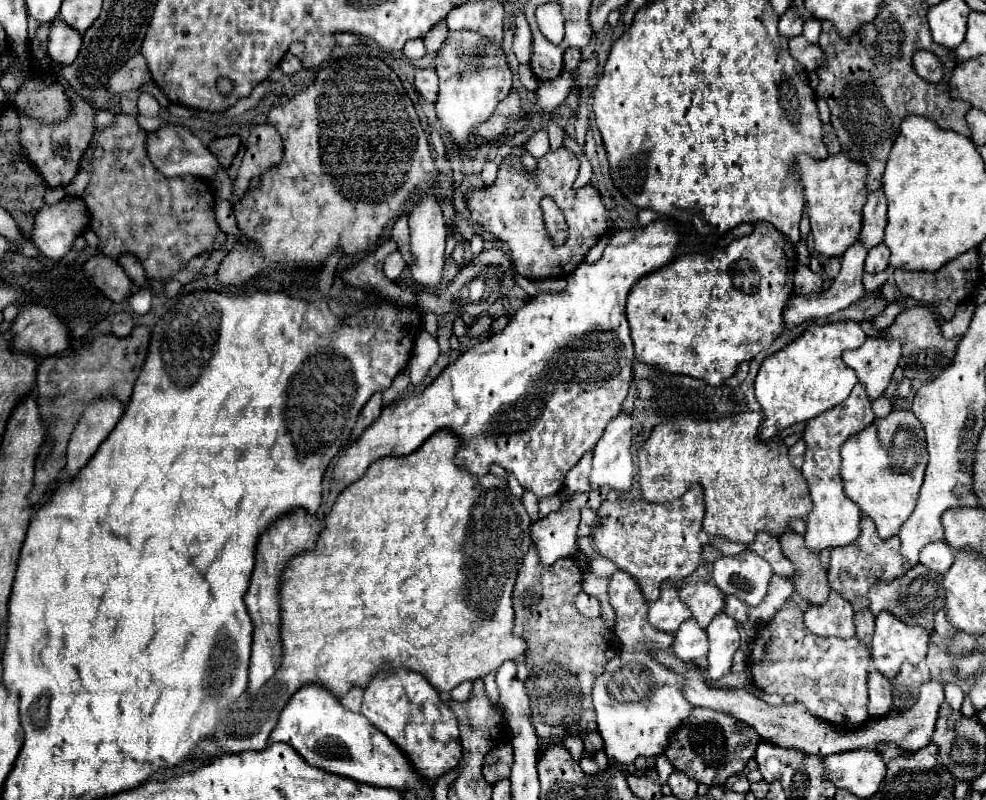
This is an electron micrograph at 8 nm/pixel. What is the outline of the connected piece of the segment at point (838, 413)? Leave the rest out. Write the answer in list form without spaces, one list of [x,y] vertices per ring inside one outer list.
[[[860,383],[852,389],[850,397],[836,405],[834,409],[826,411],[824,415],[818,415],[816,419],[808,421],[804,431],[804,443],[806,443],[806,461],[802,467],[802,475],[810,487],[812,497],[812,513],[806,519],[806,533],[804,533],[804,545],[810,547],[810,551],[820,553],[822,549],[834,549],[852,543],[860,535],[860,511],[858,505],[852,503],[848,497],[844,497],[842,491],[842,479],[840,479],[840,445],[850,437],[866,429],[874,419],[872,403],[866,397],[866,391]]]

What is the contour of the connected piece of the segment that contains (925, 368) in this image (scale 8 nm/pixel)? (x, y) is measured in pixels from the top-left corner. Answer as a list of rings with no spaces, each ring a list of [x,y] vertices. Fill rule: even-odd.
[[[912,307],[912,309],[902,311],[894,319],[890,329],[884,331],[884,337],[898,339],[902,343],[902,357],[900,357],[898,365],[902,367],[904,377],[908,377],[910,381],[920,381],[920,383],[928,383],[928,381],[936,379],[944,371],[944,367],[948,367],[952,363],[952,357],[956,353],[956,345],[960,341],[960,337],[946,339],[942,335],[938,321],[928,307]]]

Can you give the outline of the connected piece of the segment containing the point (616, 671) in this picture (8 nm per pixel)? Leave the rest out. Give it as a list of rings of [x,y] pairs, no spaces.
[[[622,651],[608,661],[604,673],[594,683],[594,709],[598,733],[604,741],[606,755],[622,765],[634,763],[636,757],[660,755],[668,745],[668,735],[674,733],[686,719],[692,705],[682,693],[684,679],[666,667],[660,667],[654,657],[642,651]]]

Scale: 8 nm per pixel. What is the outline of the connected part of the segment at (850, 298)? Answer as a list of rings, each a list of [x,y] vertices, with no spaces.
[[[856,241],[852,247],[848,247],[848,251],[842,257],[842,271],[840,275],[834,279],[834,283],[830,285],[830,289],[820,291],[816,295],[808,295],[808,297],[798,297],[794,295],[788,301],[788,307],[784,307],[784,327],[792,329],[802,325],[804,321],[812,321],[812,319],[820,319],[820,317],[830,317],[832,313],[850,307],[852,303],[856,303],[858,299],[866,297],[866,289],[862,285],[862,275],[864,275],[864,259],[866,259],[866,249],[862,247],[860,241]]]

